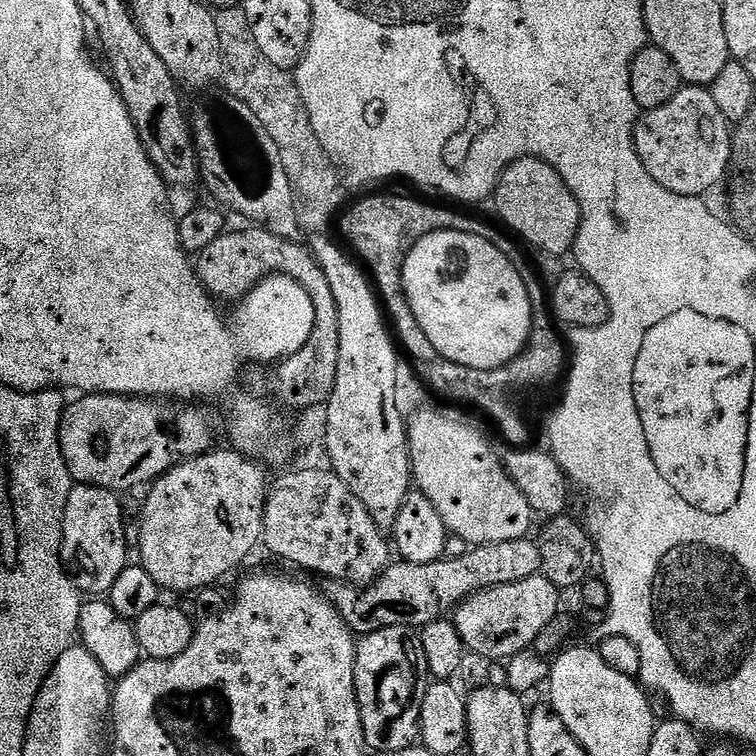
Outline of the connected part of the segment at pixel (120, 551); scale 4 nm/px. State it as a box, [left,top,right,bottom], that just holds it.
[60,488,129,598]

